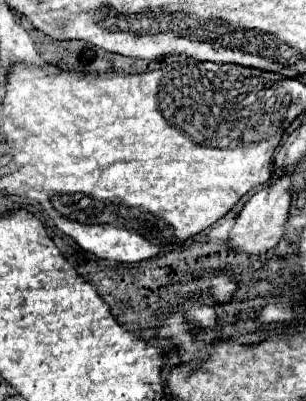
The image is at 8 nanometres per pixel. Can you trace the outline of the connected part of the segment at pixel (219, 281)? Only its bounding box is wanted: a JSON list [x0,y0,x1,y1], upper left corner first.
[211,273,237,305]

